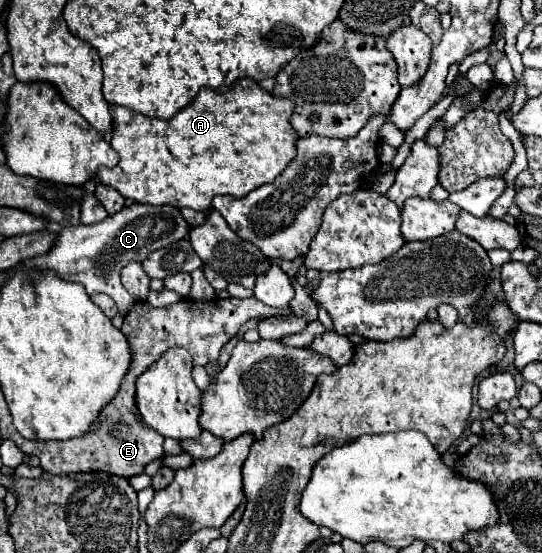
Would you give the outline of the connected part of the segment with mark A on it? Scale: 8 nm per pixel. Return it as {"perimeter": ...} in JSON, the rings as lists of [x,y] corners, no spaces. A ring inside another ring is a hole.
{"perimeter":[[[252,78],[238,80],[226,94],[202,90],[186,110],[178,112],[170,120],[148,118],[128,108],[114,106],[114,130],[110,144],[120,154],[120,162],[114,168],[100,168],[96,178],[100,182],[104,180],[106,186],[116,188],[124,198],[132,198],[142,204],[170,204],[176,208],[208,212],[216,196],[230,194],[234,198],[242,198],[258,186],[274,182],[290,160],[294,160],[298,134],[294,134],[294,128],[290,126],[290,114],[294,114],[290,98],[274,98],[272,92],[264,90]]]}

